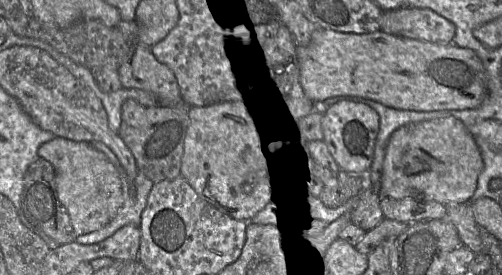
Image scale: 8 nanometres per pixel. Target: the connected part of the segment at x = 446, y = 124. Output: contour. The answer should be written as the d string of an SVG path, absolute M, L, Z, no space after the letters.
M453 116L403 125L390 136L378 184L380 196L412 197L447 204L467 204L474 195L483 159L473 135Z

